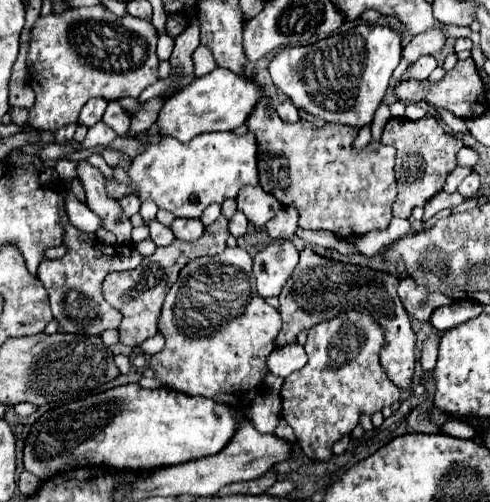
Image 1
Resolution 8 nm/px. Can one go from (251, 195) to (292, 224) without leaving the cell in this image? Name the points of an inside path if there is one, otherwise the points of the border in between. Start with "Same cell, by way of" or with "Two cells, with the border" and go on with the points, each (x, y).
Two cells, with the border (265, 227), (266, 222), (274, 218), (274, 216), (276, 216), (276, 214), (283, 207)

